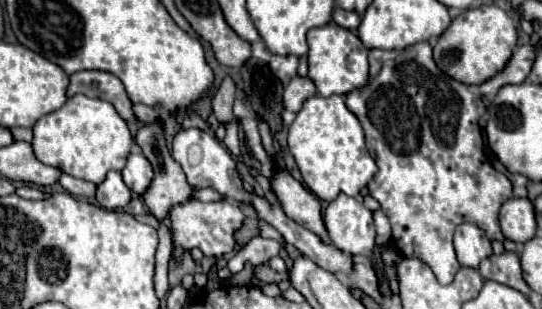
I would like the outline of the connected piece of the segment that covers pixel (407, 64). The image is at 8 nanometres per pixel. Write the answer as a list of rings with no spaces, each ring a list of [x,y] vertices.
[[[427,41],[411,45],[401,51],[369,51],[369,81],[361,89],[345,95],[345,105],[357,115],[371,157],[379,171],[371,179],[369,195],[379,201],[381,211],[391,221],[391,247],[405,257],[417,257],[427,263],[439,283],[451,283],[459,271],[457,255],[453,251],[453,231],[461,223],[481,227],[489,239],[503,241],[499,229],[499,207],[513,197],[511,181],[497,173],[483,155],[483,137],[477,119],[483,115],[485,105],[465,83],[445,75],[433,61],[431,45]]]

